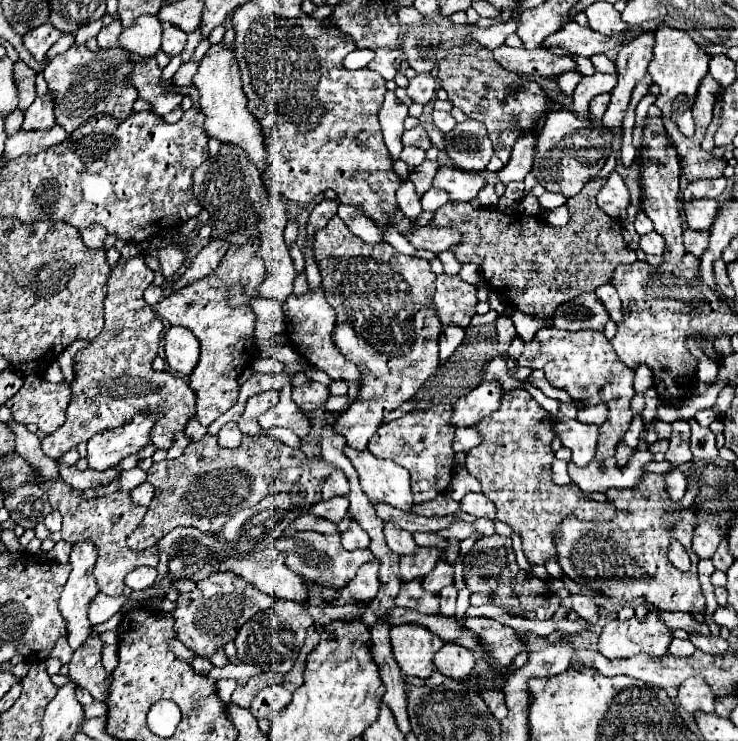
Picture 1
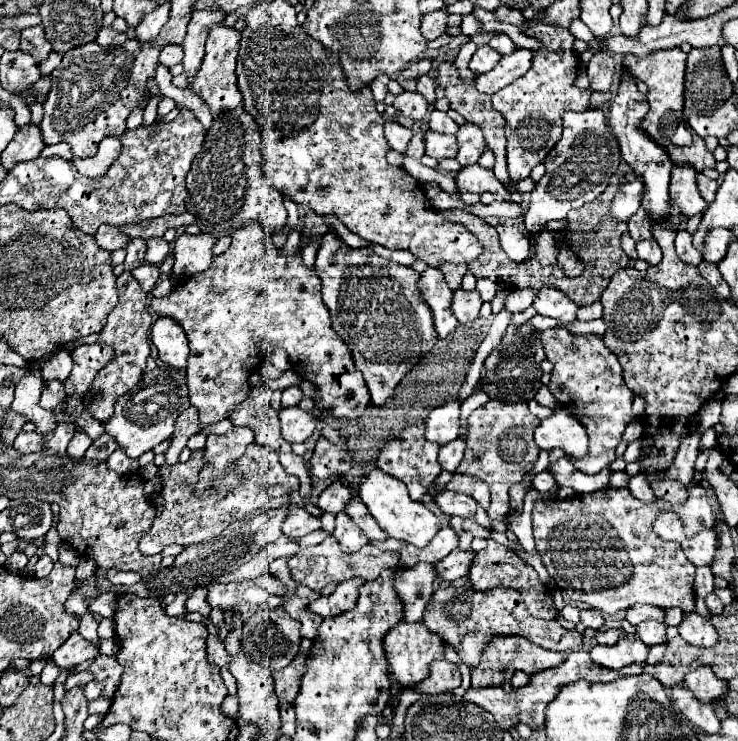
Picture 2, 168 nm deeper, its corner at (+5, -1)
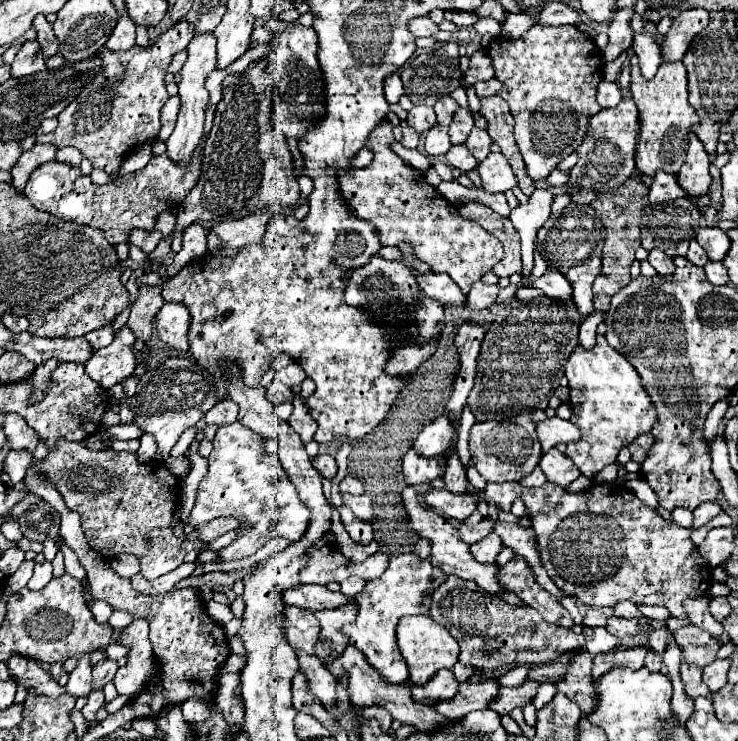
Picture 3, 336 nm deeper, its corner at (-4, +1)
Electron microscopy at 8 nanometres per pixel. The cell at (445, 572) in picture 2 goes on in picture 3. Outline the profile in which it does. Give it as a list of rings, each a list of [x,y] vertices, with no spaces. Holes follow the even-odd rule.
[[[492,532],[490,536],[478,540],[476,544],[470,546],[470,554],[476,556],[476,560],[480,560],[482,564],[494,564],[496,562],[496,554],[500,552],[502,548],[502,542],[500,538]]]

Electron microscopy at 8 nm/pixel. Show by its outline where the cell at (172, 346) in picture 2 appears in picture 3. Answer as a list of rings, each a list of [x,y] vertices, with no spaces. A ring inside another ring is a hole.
[[[164,304],[156,314],[156,330],[160,334],[160,340],[180,354],[186,354],[190,350],[188,328],[190,316],[184,304]]]

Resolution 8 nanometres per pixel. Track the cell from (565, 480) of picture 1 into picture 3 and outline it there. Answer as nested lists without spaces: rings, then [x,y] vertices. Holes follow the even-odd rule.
[[[538,466],[534,468],[534,472],[532,472],[530,476],[526,476],[526,478],[520,480],[520,484],[526,486],[526,488],[530,488],[530,486],[540,486],[540,484],[546,484],[546,482],[548,482],[548,480],[546,480],[544,472],[542,472]]]

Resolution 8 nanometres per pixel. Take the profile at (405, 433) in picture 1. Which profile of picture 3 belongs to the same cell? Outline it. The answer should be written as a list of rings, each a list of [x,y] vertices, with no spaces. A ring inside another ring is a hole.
[[[412,448],[408,450],[408,454],[402,460],[402,474],[404,480],[412,486],[416,484],[430,484],[434,478],[442,478],[446,470],[446,460],[442,456],[418,456],[418,452],[414,452]]]

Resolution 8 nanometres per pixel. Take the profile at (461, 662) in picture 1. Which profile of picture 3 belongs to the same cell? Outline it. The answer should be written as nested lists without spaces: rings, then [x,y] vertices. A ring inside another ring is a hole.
[[[452,670],[438,672],[438,676],[434,676],[434,680],[430,680],[430,684],[426,684],[422,688],[412,686],[412,698],[422,704],[436,704],[436,702],[452,698],[458,692],[458,686],[460,686],[460,682],[456,680]]]

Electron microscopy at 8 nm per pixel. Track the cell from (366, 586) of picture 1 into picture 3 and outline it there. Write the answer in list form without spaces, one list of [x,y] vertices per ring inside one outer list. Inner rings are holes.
[[[350,598],[346,604],[342,604],[342,608],[324,608],[324,610],[316,610],[316,618],[320,620],[322,632],[320,632],[320,642],[316,646],[316,656],[320,658],[320,662],[328,662],[332,658],[336,658],[348,644],[346,636],[342,634],[342,626],[348,622],[356,620],[356,612],[358,606],[354,604],[354,598]],[[324,640],[332,642],[332,652],[324,648]]]

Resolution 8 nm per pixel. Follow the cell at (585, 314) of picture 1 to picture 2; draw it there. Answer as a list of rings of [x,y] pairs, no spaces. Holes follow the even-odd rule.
[[[543,286],[539,290],[533,306],[539,314],[549,316],[549,318],[557,318],[561,322],[573,322],[575,312],[579,308],[567,294],[563,294],[557,288],[551,288],[551,286]]]

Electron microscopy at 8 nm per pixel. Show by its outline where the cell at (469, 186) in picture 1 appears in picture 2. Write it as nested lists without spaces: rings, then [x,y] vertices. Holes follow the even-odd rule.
[[[479,164],[465,166],[465,168],[457,174],[455,180],[457,180],[459,192],[475,192],[475,194],[493,192],[493,194],[507,194],[507,188],[493,176],[493,170],[481,168]]]

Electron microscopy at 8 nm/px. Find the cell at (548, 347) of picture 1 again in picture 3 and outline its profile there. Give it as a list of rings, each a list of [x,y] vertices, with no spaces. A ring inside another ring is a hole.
[[[597,334],[594,348],[584,350],[580,344],[574,348],[566,362],[566,378],[572,408],[570,420],[582,430],[582,438],[568,444],[566,456],[574,460],[584,476],[594,478],[604,466],[616,462],[622,446],[628,446],[636,436],[650,432],[656,422],[656,410],[642,388],[634,366],[620,356],[602,334]]]

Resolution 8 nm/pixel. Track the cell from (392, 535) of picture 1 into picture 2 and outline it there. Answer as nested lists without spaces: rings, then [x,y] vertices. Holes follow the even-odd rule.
[[[351,498],[347,504],[345,504],[345,512],[347,516],[363,530],[363,534],[369,538],[369,540],[385,540],[387,536],[383,534],[381,526],[377,526],[377,520],[369,514],[367,506],[361,502],[361,498]]]

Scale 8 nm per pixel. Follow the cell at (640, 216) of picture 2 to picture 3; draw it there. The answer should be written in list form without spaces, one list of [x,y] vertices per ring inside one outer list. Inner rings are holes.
[[[690,196],[678,198],[674,202],[662,202],[662,204],[648,204],[642,210],[642,248],[652,250],[652,248],[662,248],[670,258],[674,256],[686,256],[688,252],[688,242],[696,234],[696,230],[702,224],[700,210],[696,206],[696,200]]]

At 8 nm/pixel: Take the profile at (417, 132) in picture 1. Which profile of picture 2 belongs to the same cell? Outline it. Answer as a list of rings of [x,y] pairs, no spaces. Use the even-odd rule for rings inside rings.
[[[437,132],[425,134],[425,144],[427,144],[427,156],[435,158],[437,162],[445,158],[455,158],[457,156],[457,138],[455,136],[443,136]]]

